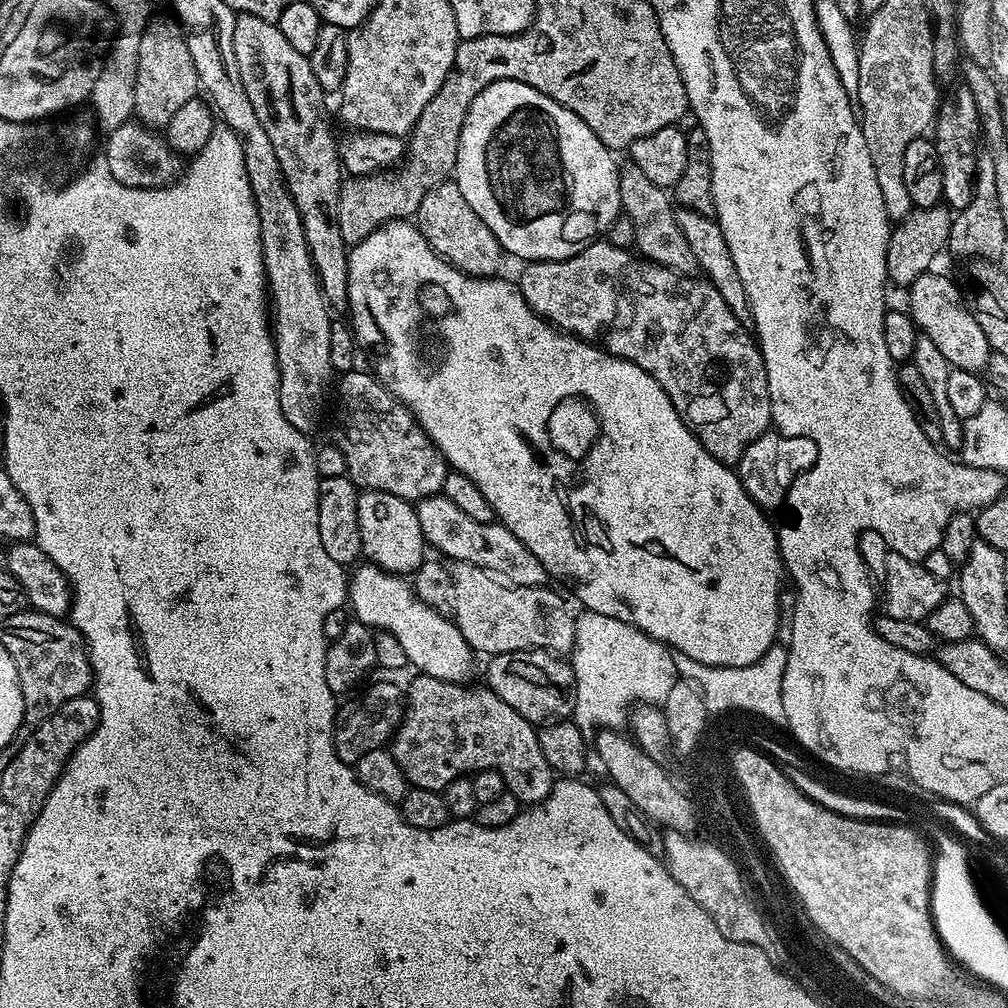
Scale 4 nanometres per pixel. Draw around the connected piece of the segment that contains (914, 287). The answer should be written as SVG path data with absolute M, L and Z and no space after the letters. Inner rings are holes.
M936 271L923 272L907 289L907 311L923 336L938 346L938 351L946 357L949 366L983 373L988 367L988 355L993 352L986 342L986 334L982 334L982 326L978 326L974 314L968 308L961 285L957 281L956 285L950 277Z

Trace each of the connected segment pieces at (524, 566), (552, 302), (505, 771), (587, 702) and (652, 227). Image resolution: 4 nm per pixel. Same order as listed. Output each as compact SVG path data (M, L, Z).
M443 494L427 496L415 505L415 510L418 526L422 526L425 545L429 549L437 548L441 557L449 556L444 558L484 568L493 576L518 588L542 588L549 583L550 577L542 562L538 562L534 553L526 550L518 538L514 538L506 525L499 522L474 522L474 518L469 518L463 510L458 510L458 506L454 506L454 502L450 502L450 498Z
M601 238L565 260L525 263L518 287L529 306L553 328L592 342L616 316L616 288L612 283L627 270L628 255L629 249L619 248Z
M423 674L415 678L417 680L406 688L404 718L390 741L391 754L398 766L402 766L404 777L412 788L440 792L459 776L468 776L473 771L472 760L476 760L477 769L498 770L498 774L502 774L504 779L505 789L511 792L512 797L520 801L521 805L541 804L549 796L554 787L552 767L542 754L542 746L538 746L537 729L529 720L522 718L522 714L518 714L514 706L506 706L506 702L502 702L502 698L498 698L498 694L494 694L487 686L468 688L472 686L467 683L455 684Z
M587 610L581 613L576 616L574 646L570 656L570 663L576 675L576 725L585 730L616 730L621 727L623 720L625 723L629 719L629 709L637 702L663 705L670 694L670 686L674 686L678 679L677 657L673 649L626 622L618 622L618 618L606 618L606 614L594 614Z
M628 164L620 170L619 200L623 215L628 216L634 224L635 247L652 260L651 263L673 268L684 276L699 273L697 259L691 253L682 230L678 229L675 207L665 189L655 186L650 178L642 174L642 170Z

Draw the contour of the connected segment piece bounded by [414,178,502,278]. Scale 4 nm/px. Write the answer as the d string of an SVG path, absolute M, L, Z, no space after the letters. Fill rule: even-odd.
M455 179L443 180L438 186L434 186L434 190L430 190L430 194L426 194L426 198L422 198L422 206L418 206L414 223L426 238L428 247L433 248L436 255L441 256L445 262L453 264L459 272L464 272L467 276L492 278L499 273L496 272L499 268L501 271L502 249L500 243L494 238L490 226L486 226L482 222L482 218L478 218L478 214L474 214L474 210L470 210L470 202L466 202L466 198L462 198L462 190L458 190Z

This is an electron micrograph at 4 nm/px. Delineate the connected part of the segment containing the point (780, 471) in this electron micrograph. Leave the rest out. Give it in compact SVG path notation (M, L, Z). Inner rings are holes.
M769 430L761 434L742 454L738 465L738 475L746 494L765 510L783 509L788 496L788 488L801 472L805 472L818 458L818 445L810 438L784 436L781 432Z

